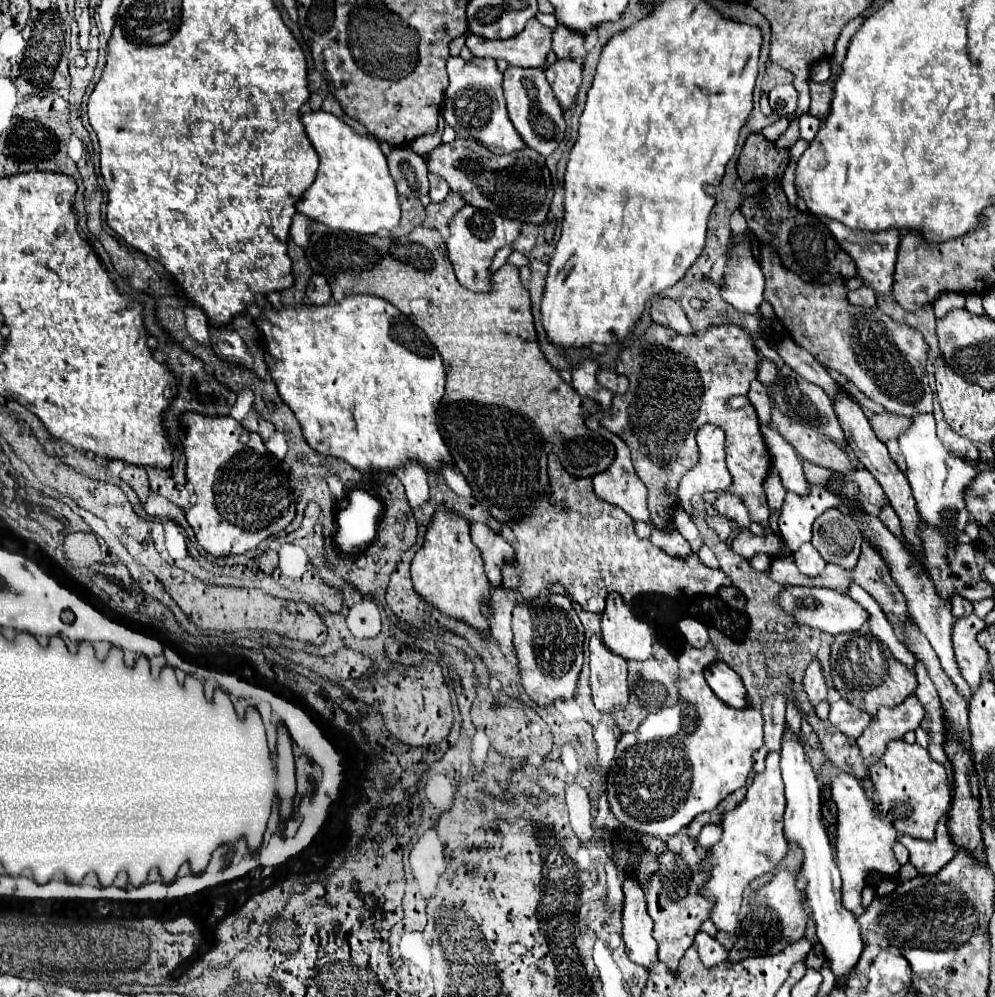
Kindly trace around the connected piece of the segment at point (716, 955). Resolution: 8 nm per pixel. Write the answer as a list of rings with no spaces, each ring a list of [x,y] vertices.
[[[699,931],[695,937],[695,947],[699,951],[699,957],[703,961],[705,967],[715,967],[717,963],[727,959],[727,949],[711,935],[707,935],[705,931]]]

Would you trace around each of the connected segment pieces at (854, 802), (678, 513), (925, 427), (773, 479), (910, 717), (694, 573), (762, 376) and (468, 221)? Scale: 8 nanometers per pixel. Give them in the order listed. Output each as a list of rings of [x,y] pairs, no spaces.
[[[827,763],[819,775],[819,783],[829,783],[833,791],[833,801],[837,805],[837,813],[843,815],[843,823],[837,823],[837,867],[843,879],[843,905],[849,911],[857,911],[861,907],[861,891],[867,883],[869,873],[877,871],[881,875],[891,877],[901,869],[893,853],[893,845],[899,833],[887,819],[883,819],[875,811],[875,803],[869,797],[865,797],[861,781],[853,775],[847,775],[841,769]]]
[[[675,507],[675,513],[671,513],[671,523],[675,525],[675,529],[683,535],[683,537],[687,537],[687,541],[691,543],[691,549],[693,551],[699,551],[699,547],[703,545],[703,541],[701,541],[701,537],[699,537],[699,531],[697,531],[697,527],[695,527],[695,523],[689,519],[689,515],[685,513],[685,509],[683,507]]]
[[[919,413],[919,417],[911,417],[909,427],[899,433],[897,441],[899,441],[901,453],[907,459],[905,475],[911,483],[919,515],[927,523],[939,527],[943,537],[949,541],[949,545],[953,545],[953,537],[963,533],[967,519],[969,519],[969,511],[963,501],[965,487],[969,485],[971,479],[975,479],[979,469],[959,459],[957,455],[953,455],[941,443],[941,439],[935,433],[935,419],[931,413]]]
[[[775,469],[769,471],[769,477],[765,479],[765,493],[767,493],[767,501],[769,501],[769,507],[771,507],[771,513],[777,513],[781,511],[783,505],[783,499],[785,499],[785,489],[781,485],[781,477]]]
[[[915,695],[907,697],[901,705],[893,709],[879,711],[875,721],[871,721],[863,731],[863,735],[857,739],[865,765],[869,767],[871,761],[885,751],[885,745],[889,741],[903,739],[907,731],[915,731],[921,725],[923,715],[925,715],[923,705]]]
[[[549,453],[549,487],[545,495],[535,503],[533,511],[519,521],[509,523],[515,535],[515,561],[517,565],[503,565],[503,585],[507,589],[515,589],[523,595],[523,599],[531,599],[541,591],[549,589],[553,583],[561,583],[585,611],[601,613],[605,609],[605,599],[609,593],[617,591],[623,595],[625,603],[631,603],[633,597],[641,593],[659,593],[667,597],[681,597],[681,595],[697,595],[707,593],[713,595],[723,585],[731,585],[731,579],[721,569],[711,569],[703,565],[697,553],[689,553],[687,557],[673,557],[667,555],[663,549],[655,547],[649,539],[637,537],[633,529],[633,519],[623,513],[617,505],[607,505],[595,497],[591,479],[571,477],[563,465],[559,465],[559,457]]]
[[[759,359],[759,369],[757,369],[757,379],[761,381],[761,383],[771,383],[771,381],[775,381],[775,377],[777,377],[777,367],[775,367],[775,363],[773,361],[769,361],[769,359]]]
[[[465,205],[451,217],[449,223],[449,239],[447,239],[447,249],[449,249],[449,259],[453,263],[453,269],[457,273],[459,283],[463,283],[467,289],[475,293],[489,293],[491,291],[491,261],[495,253],[511,245],[515,237],[521,233],[521,223],[515,219],[507,219],[497,213],[483,213],[481,209],[475,209],[471,205]]]

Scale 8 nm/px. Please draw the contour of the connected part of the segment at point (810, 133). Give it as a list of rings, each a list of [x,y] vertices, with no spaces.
[[[809,113],[801,115],[798,118],[798,123],[799,129],[801,129],[801,139],[807,139],[807,141],[811,141],[815,137],[815,133],[817,133],[817,129],[821,125],[821,121],[817,117],[811,117]]]

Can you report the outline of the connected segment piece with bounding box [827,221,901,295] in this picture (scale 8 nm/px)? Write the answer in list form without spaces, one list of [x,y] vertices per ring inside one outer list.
[[[829,221],[827,227],[831,229],[833,237],[841,245],[841,249],[847,251],[853,257],[853,261],[857,263],[857,275],[863,277],[865,285],[875,289],[877,295],[891,291],[895,261],[897,261],[897,249],[899,249],[899,241],[901,241],[899,229],[885,229],[879,233],[859,233],[857,229],[847,229],[847,225],[843,225],[839,221]]]

